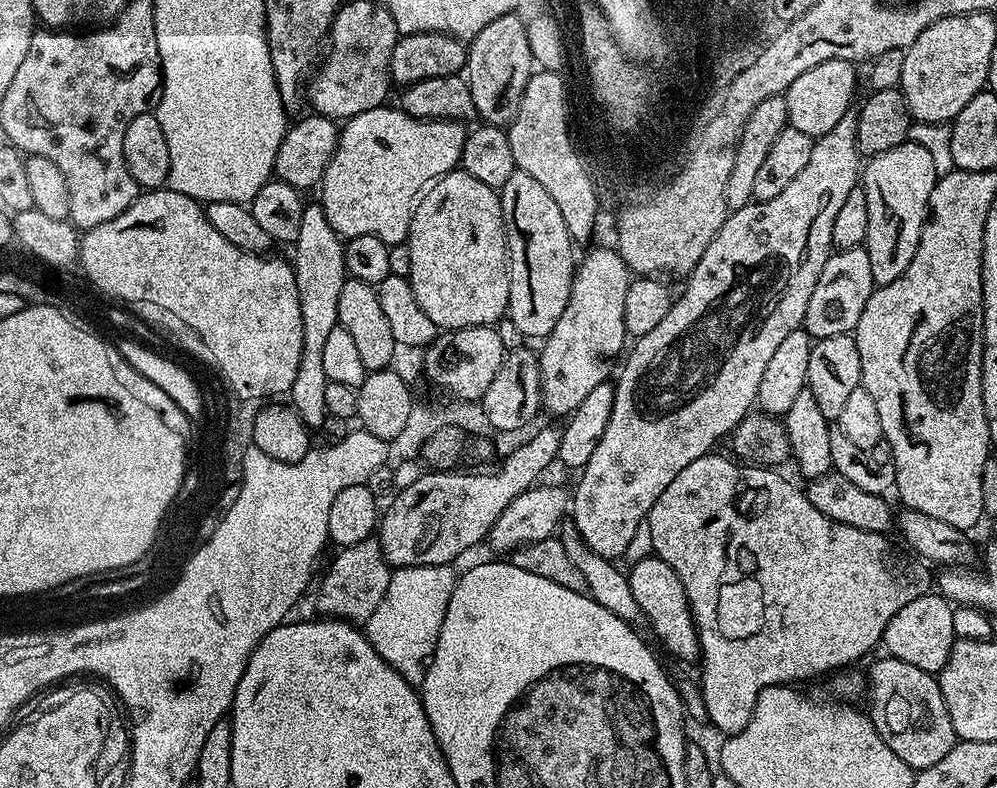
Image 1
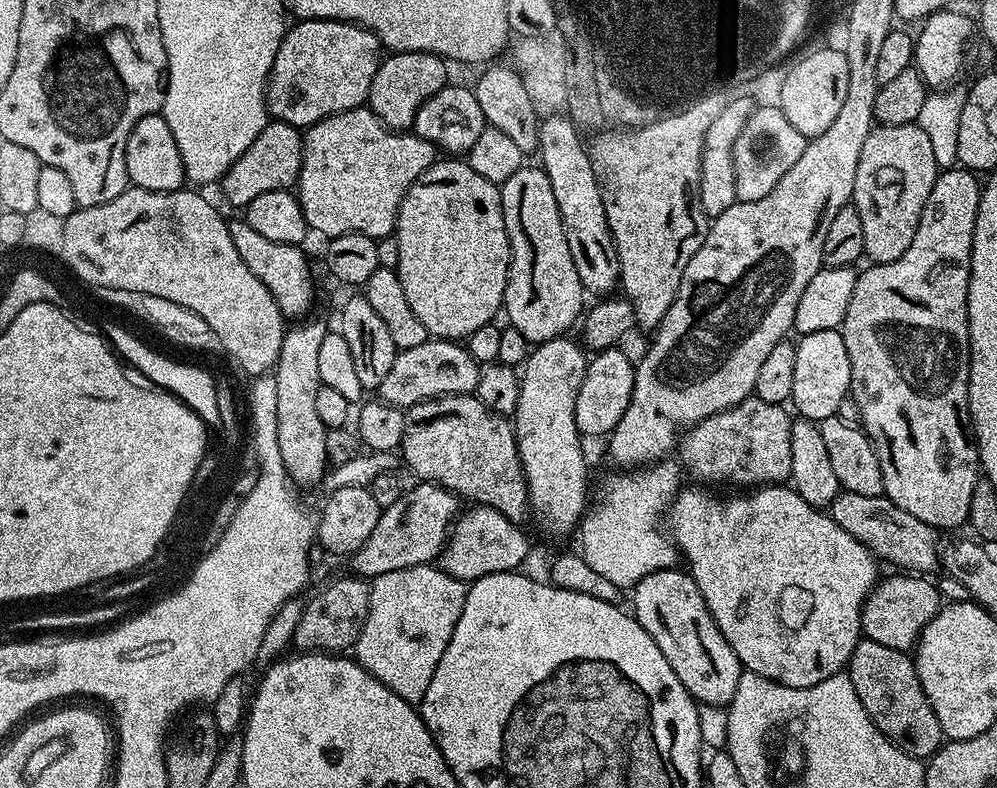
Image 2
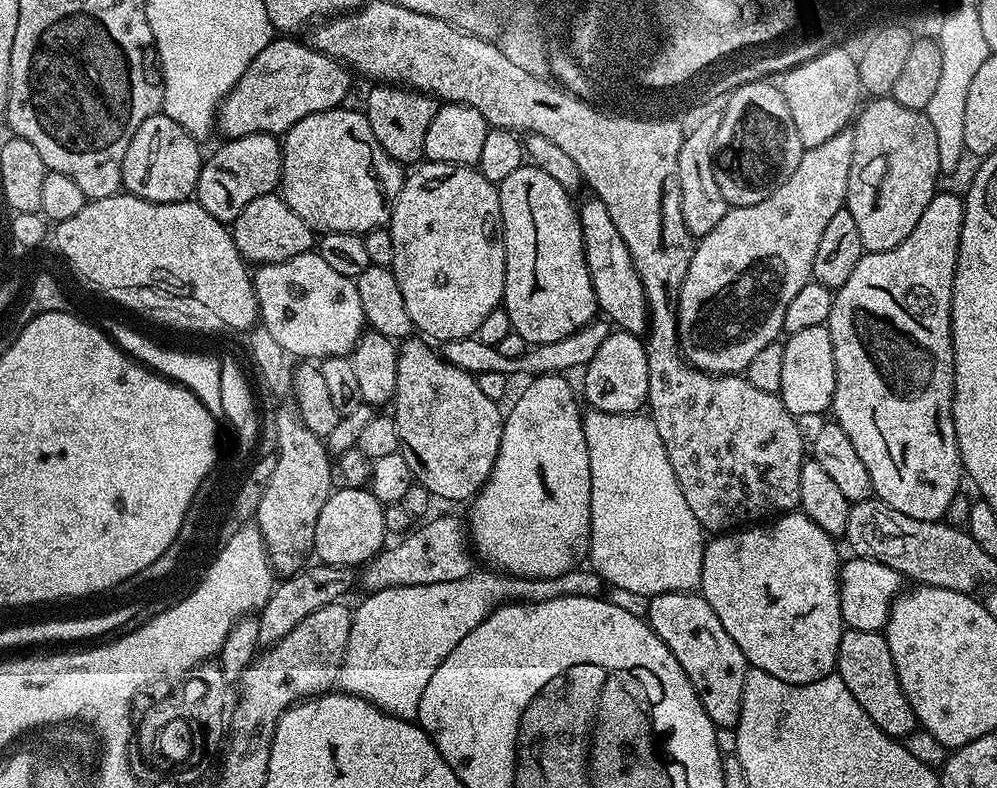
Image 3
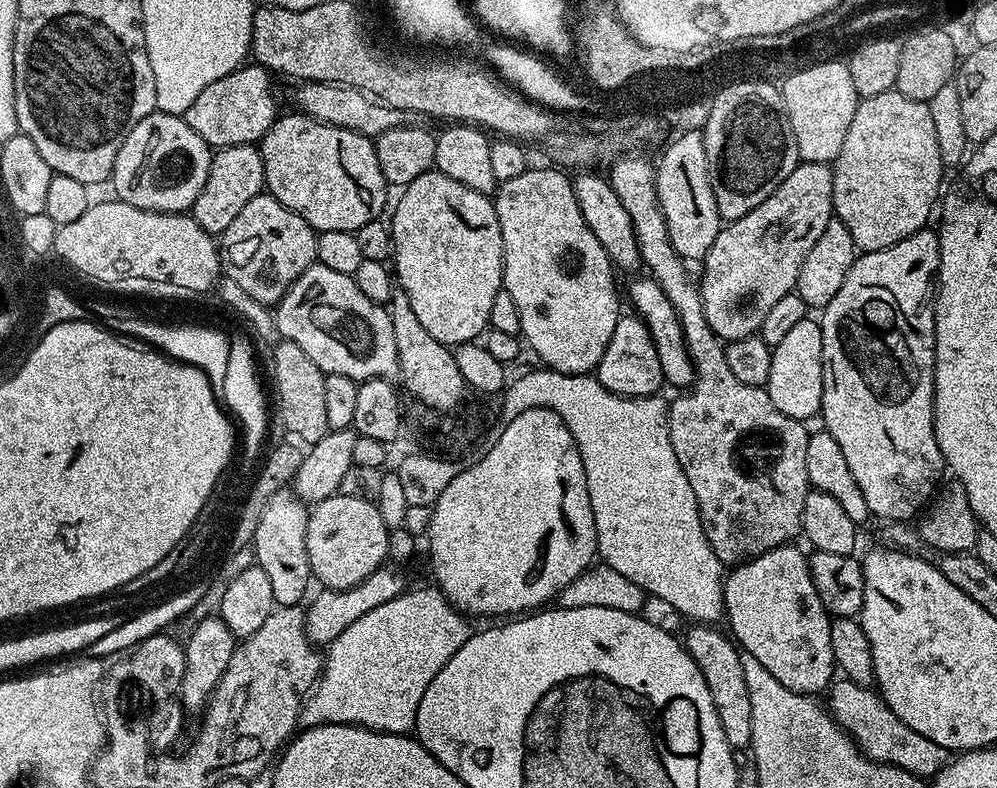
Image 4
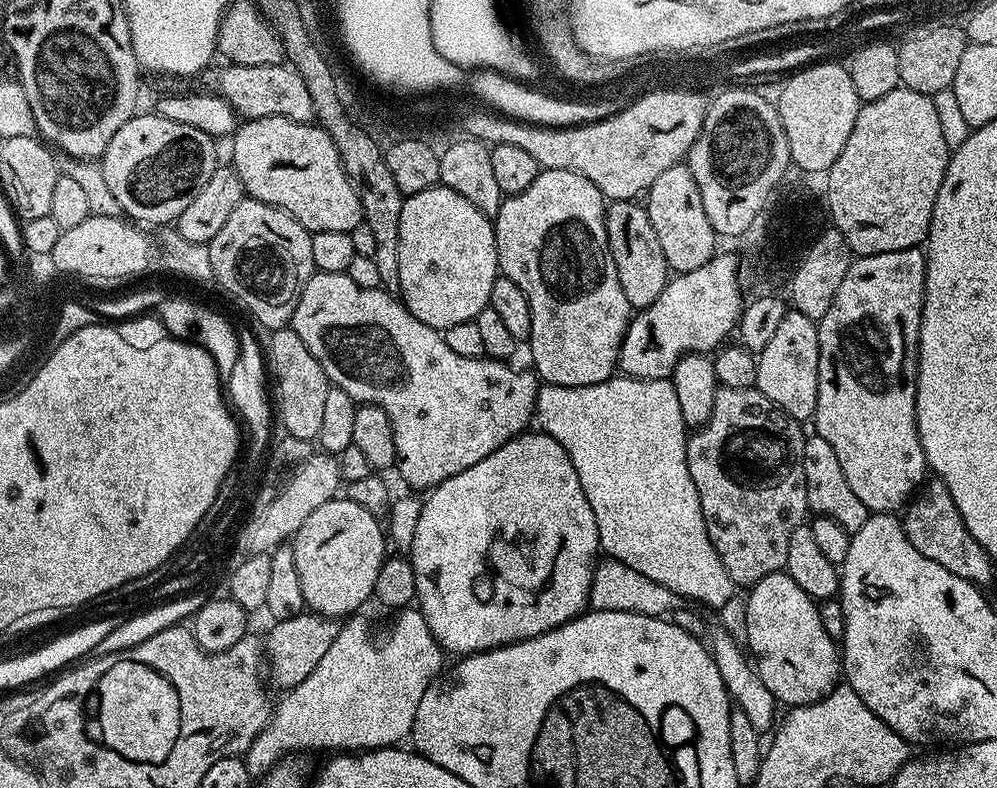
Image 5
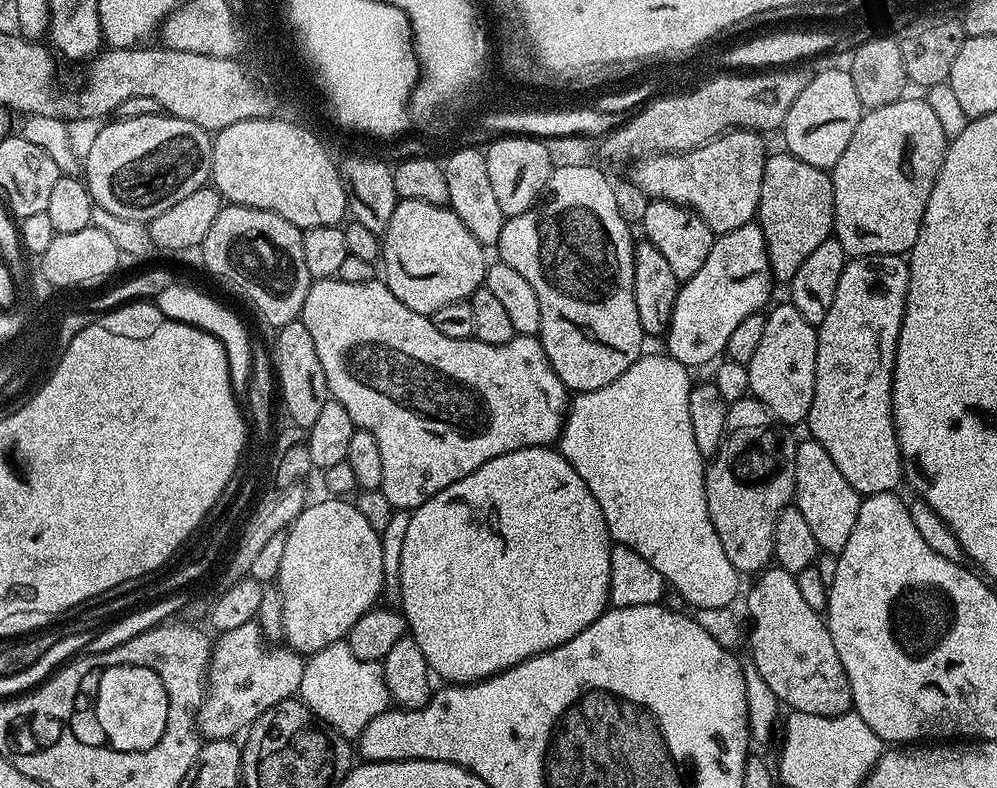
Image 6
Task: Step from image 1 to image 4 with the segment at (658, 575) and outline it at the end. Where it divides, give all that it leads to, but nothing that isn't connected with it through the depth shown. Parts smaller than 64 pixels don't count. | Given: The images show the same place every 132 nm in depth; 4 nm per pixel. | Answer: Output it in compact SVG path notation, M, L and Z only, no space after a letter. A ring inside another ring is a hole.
M693 623L689 628L692 629L688 633L683 633L682 643L698 670L702 670L706 686L710 686L710 698L714 698L714 710L718 710L718 722L722 722L722 734L726 734L726 742L734 750L747 749L752 743L750 690L746 690L746 678L742 674L741 649L727 635L724 637L719 627Z

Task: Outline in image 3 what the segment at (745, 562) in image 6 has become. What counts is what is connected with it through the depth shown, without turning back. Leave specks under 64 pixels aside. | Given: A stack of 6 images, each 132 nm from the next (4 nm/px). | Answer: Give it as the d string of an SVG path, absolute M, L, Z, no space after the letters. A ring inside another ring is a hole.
M574 146L566 148L566 155L578 165L584 184L592 187L595 199L601 200L610 210L610 218L614 226L618 226L618 234L622 234L622 242L626 242L626 250L630 250L630 258L642 278L642 286L648 303L648 330L646 347L648 350L648 365L650 366L650 390L648 391L647 411L650 413L652 425L658 430L658 438L662 438L662 446L666 446L666 458L670 458L670 466L674 466L674 474L678 478L678 486L682 486L682 494L686 494L686 506L690 506L694 518L708 534L723 534L745 526L756 526L769 518L775 518L785 512L797 511L800 507L800 483L802 482L802 466L806 459L806 436L800 433L797 417L786 410L779 395L775 392L758 390L750 386L750 382L740 374L735 376L713 376L711 372L699 372L697 368L686 366L686 361L680 354L680 337L678 336L678 302L682 282L686 278L686 270L690 266L694 237L682 218L682 198L680 196L658 196L658 184L664 178L664 168L638 168L638 152L618 152L618 146Z

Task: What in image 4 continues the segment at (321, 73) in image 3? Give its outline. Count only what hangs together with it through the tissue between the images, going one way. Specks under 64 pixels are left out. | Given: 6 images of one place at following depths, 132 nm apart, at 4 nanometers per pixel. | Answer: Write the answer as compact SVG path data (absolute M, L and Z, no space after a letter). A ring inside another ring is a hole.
M245 63L230 74L218 78L218 82L210 82L210 86L206 86L202 94L194 98L194 106L184 112L184 121L213 150L256 144L264 139L270 126L278 119L276 88L272 85L272 80L273 73L261 64Z

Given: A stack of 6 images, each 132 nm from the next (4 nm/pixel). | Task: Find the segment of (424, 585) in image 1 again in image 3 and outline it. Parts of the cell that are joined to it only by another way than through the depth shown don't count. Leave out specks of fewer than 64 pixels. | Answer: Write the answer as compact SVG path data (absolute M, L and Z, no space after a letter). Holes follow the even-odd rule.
M581 566L571 568L558 578L526 578L510 576L495 570L473 571L466 578L458 578L454 582L434 582L430 586L398 586L377 592L367 593L360 605L355 605L350 626L350 642L344 647L344 661L340 667L339 687L351 696L357 696L375 704L382 712L389 712L403 720L415 721L418 714L418 702L422 702L422 694L434 670L446 662L446 657L474 626L478 626L501 604L523 602L537 604L550 602L554 598L567 596L600 596L606 585L597 572Z

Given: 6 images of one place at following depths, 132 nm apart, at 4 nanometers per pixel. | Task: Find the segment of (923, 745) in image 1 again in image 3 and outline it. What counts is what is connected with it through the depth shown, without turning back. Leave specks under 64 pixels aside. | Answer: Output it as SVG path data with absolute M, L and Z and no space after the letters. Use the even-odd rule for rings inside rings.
M847 629L838 646L835 671L842 682L846 682L850 694L858 698L858 706L870 714L874 726L878 726L888 736L897 738L908 738L917 731L916 715L898 682L894 658L890 658L890 646L883 631Z

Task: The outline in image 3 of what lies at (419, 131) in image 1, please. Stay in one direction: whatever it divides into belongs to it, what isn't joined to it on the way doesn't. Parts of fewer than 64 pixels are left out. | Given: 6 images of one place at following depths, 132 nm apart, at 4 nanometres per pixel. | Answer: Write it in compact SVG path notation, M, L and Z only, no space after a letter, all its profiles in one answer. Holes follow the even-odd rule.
M348 107L310 114L282 136L279 195L316 234L363 234L387 225L404 185L405 169L378 146L367 115Z

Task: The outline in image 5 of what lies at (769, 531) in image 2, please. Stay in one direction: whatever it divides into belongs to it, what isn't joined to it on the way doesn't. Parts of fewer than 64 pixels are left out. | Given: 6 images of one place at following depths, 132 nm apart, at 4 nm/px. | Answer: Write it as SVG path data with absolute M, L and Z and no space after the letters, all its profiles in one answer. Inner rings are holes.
M787 571L762 578L762 582L751 585L749 592L752 593L746 596L746 630L743 633L748 639L746 648L754 661L756 675L774 699L781 705L801 707L803 704L817 703L831 694L842 680L842 656L837 641L832 640L822 626L817 601L808 596L806 590L802 590L802 586L788 576Z

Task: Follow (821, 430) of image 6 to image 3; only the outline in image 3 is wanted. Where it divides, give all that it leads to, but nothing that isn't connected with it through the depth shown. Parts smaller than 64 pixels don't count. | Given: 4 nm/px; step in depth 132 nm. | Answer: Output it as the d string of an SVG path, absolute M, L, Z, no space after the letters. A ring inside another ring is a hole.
M937 191L936 196L922 210L922 218L918 218L918 226L910 230L908 237L894 250L885 252L865 252L863 258L854 266L850 278L838 289L832 297L832 309L826 325L830 334L830 342L834 346L834 370L836 371L836 385L834 398L830 409L834 423L842 426L850 438L858 458L866 465L866 474L870 474L872 491L875 499L888 504L894 510L902 510L910 518L919 520L943 521L949 515L949 508L961 491L962 465L958 438L954 434L954 418L952 417L952 399L954 398L954 342L952 341L952 291L954 290L954 274L958 262L958 246L962 234L962 218L964 217L964 201L952 192Z

